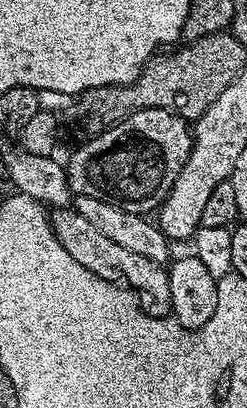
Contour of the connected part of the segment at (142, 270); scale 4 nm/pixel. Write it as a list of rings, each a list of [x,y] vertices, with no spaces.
[[[69,207],[53,209],[49,217],[60,246],[64,246],[64,250],[68,250],[68,254],[72,254],[72,258],[76,258],[80,266],[84,266],[84,270],[92,270],[92,274],[104,278],[110,284],[127,284],[130,291],[138,297],[138,307],[149,316],[171,315],[170,274],[163,265],[152,262],[152,258],[144,258],[141,254],[132,254],[132,250],[112,242],[112,238],[100,234],[100,230],[96,230],[96,226],[88,222],[88,218],[79,216]]]

